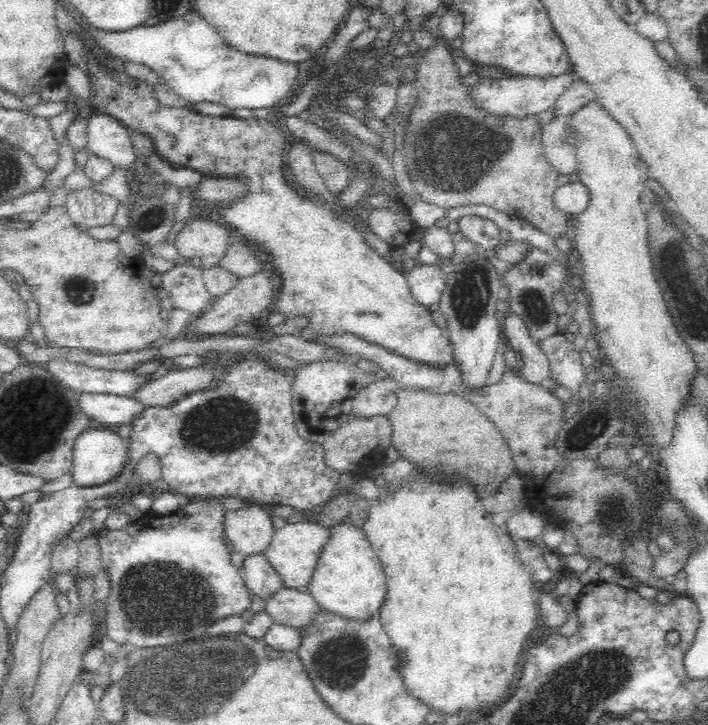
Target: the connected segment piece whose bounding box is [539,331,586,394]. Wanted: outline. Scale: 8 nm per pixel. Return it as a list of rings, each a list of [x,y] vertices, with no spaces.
[[[560,331],[540,342],[540,348],[549,360],[549,376],[557,385],[578,393],[579,384],[586,378],[582,357],[576,350],[574,341],[566,332]]]

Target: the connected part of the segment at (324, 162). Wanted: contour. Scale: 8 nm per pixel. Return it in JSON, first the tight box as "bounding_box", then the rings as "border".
{"bounding_box":[311,149,352,196],"border":[[[311,149],[311,155],[316,171],[320,174],[330,192],[335,196],[339,195],[350,183],[352,176],[350,169],[337,158],[325,152]]]}

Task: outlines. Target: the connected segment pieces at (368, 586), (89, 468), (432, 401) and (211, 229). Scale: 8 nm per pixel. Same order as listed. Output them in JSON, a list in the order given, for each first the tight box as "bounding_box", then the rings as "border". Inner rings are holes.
[{"bounding_box":[307,524,387,621],"border":[[[340,524],[331,528],[329,544],[318,560],[312,581],[307,586],[324,611],[347,619],[366,621],[378,617],[386,602],[387,579],[382,563],[361,528]]]},{"bounding_box":[72,426,130,488],"border":[[[94,426],[76,438],[73,452],[72,482],[78,486],[90,488],[104,486],[119,478],[130,462],[129,447],[114,430],[94,428]]]},{"bounding_box":[388,389,517,488],"border":[[[428,389],[400,390],[396,396],[398,397],[397,405],[388,415],[390,421],[392,421],[392,438],[390,438],[390,442],[400,455],[416,462],[418,466],[438,464],[446,470],[448,476],[452,476],[454,472],[464,474],[478,488],[480,488],[480,484],[506,482],[514,472],[517,472],[508,441],[500,434],[491,419],[479,407],[474,406],[465,398],[460,398],[454,393],[444,394]]]},{"bounding_box":[174,220,234,269],"border":[[[194,220],[178,234],[174,245],[182,261],[198,262],[205,269],[218,265],[234,238],[224,224]]]}]

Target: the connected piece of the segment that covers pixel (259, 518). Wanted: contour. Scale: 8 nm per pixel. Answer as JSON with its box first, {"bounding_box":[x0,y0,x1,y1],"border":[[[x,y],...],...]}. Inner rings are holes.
{"bounding_box":[225,505,276,557],"border":[[[244,505],[226,514],[225,537],[232,550],[246,557],[264,555],[276,528],[272,514],[259,505]]]}

